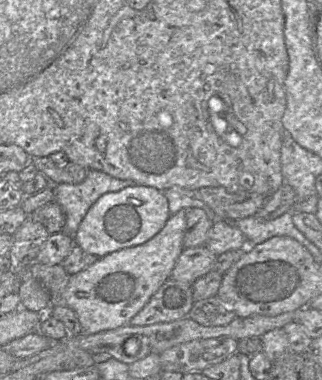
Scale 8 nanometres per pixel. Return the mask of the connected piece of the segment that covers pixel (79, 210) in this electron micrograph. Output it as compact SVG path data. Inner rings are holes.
M89 170L86 178L78 184L50 184L54 201L66 215L62 232L74 237L86 213L102 195L135 185L131 180L117 179L98 170Z

